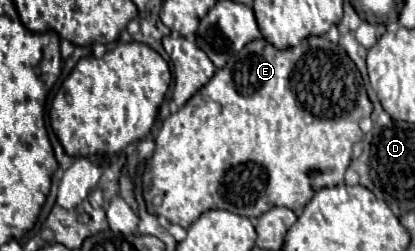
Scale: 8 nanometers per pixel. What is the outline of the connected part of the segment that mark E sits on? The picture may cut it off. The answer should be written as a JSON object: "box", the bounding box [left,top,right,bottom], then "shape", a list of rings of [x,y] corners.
{"box":[143,36,373,228],"shape":[[[311,36],[305,42],[301,42],[299,46],[287,48],[287,50],[277,50],[263,38],[253,40],[241,52],[231,56],[231,60],[227,60],[227,66],[217,70],[215,76],[195,96],[191,96],[191,100],[177,114],[171,114],[163,122],[163,126],[155,138],[155,152],[147,160],[147,166],[143,172],[143,188],[145,188],[143,198],[147,204],[147,212],[153,216],[163,216],[167,222],[179,224],[183,228],[189,228],[189,224],[193,224],[203,212],[213,210],[213,208],[221,208],[221,210],[227,210],[227,212],[233,212],[239,216],[247,216],[247,218],[257,218],[257,216],[265,214],[267,210],[271,210],[273,206],[285,206],[285,208],[291,208],[295,214],[299,214],[305,208],[307,200],[311,200],[311,196],[319,188],[337,186],[343,182],[343,174],[351,162],[353,144],[363,138],[359,120],[367,118],[371,112],[373,112],[373,104],[367,98],[363,78],[361,78],[359,70],[355,68],[353,60],[347,56],[347,52],[343,52],[341,46],[329,42],[325,36]]]}

